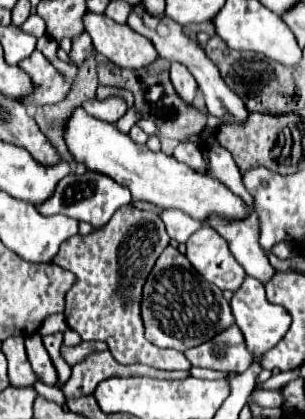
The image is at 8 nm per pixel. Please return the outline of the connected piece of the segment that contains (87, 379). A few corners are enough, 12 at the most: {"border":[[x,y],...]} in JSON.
{"border":[[108,350],[72,366],[60,386],[64,398],[92,394],[114,376],[188,378],[190,372],[162,372],[144,364],[120,364]]}

